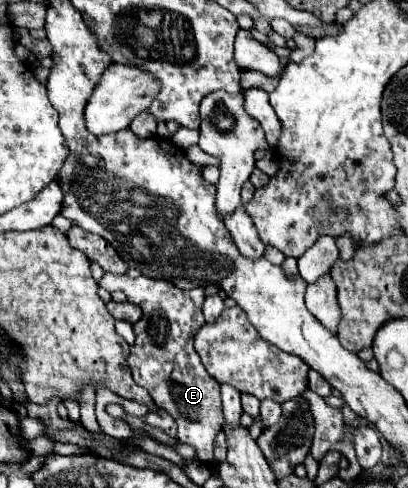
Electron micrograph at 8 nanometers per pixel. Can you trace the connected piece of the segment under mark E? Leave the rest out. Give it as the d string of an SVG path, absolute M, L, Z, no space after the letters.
M109 272L103 276L99 286L105 290L121 290L129 302L141 306L143 318L135 324L137 340L127 358L133 380L147 388L149 396L159 408L173 416L179 428L177 438L195 448L195 458L209 466L217 464L213 456L213 440L223 426L219 382L207 374L199 354L193 348L193 336L205 324L201 312L205 290L201 286L179 290L165 280L153 280L147 276L129 278L127 274L119 276Z

